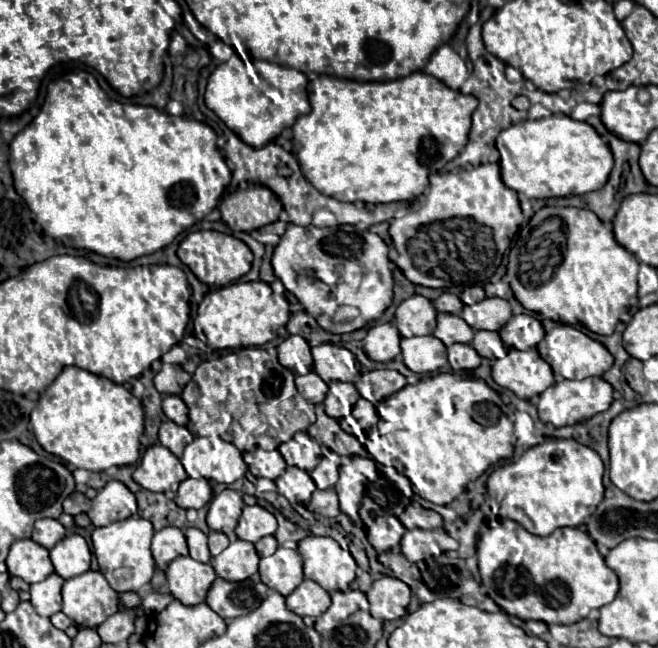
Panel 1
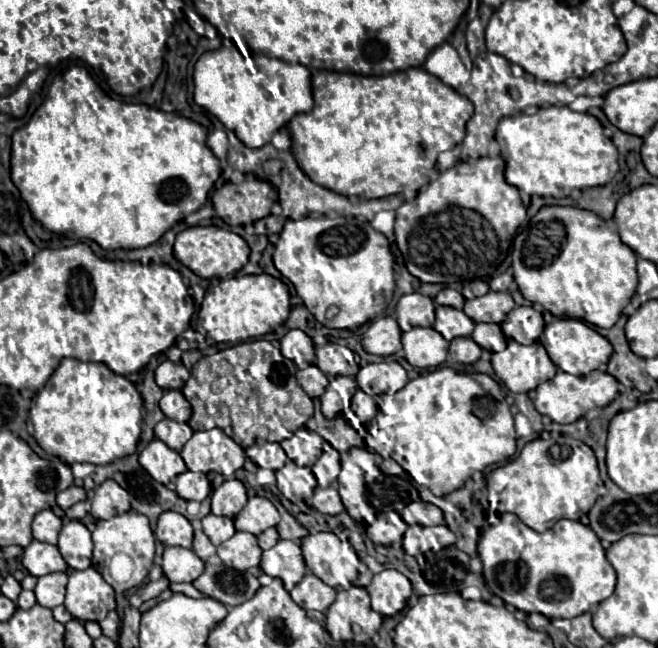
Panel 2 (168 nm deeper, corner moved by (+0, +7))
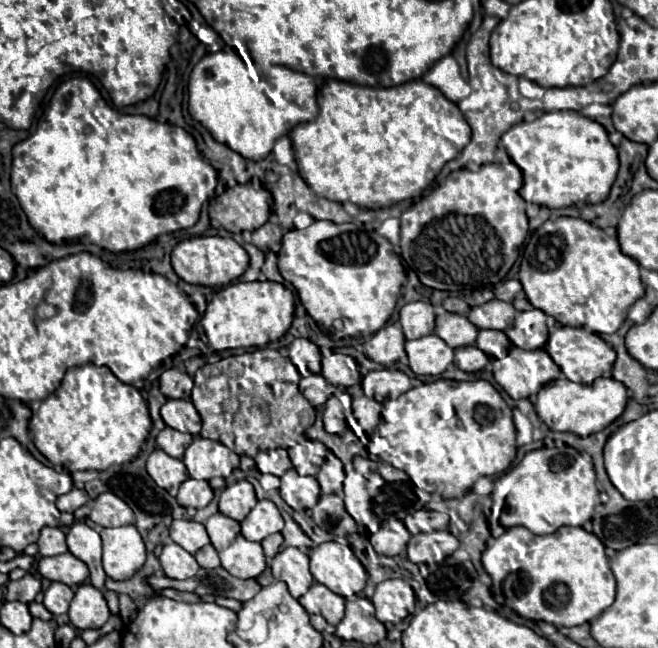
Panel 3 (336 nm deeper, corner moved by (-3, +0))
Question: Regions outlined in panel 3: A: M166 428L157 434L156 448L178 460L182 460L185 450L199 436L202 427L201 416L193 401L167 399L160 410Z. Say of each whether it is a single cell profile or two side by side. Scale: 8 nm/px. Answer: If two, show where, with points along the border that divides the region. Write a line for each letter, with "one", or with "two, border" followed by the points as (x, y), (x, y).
A: two, border (166, 427), (173, 427), (189, 433), (193, 437)

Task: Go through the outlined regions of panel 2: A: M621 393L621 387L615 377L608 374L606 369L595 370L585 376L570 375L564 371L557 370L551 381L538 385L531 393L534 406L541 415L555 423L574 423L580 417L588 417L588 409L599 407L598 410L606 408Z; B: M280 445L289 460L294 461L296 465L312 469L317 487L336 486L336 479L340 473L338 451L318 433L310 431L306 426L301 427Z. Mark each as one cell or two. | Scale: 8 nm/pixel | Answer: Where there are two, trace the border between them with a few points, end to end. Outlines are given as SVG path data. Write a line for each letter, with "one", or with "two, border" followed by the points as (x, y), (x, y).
A: one
B: two, border (325, 442), (321, 446), (321, 453), (310, 467)

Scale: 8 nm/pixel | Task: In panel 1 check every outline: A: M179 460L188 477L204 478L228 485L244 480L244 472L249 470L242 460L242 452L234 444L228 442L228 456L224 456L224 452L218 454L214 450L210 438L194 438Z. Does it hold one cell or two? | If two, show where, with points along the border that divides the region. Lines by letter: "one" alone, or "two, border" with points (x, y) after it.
A: one

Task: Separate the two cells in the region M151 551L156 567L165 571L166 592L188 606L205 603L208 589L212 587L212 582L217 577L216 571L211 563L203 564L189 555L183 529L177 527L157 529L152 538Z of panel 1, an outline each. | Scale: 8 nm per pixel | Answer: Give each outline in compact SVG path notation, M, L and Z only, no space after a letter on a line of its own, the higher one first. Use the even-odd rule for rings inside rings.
M177 527L157 529L152 538L151 551L156 567L163 570L178 556L188 556L189 549L183 529Z
M190 555L178 556L164 571L166 592L188 606L205 603L208 589L217 577L211 563L203 564Z

